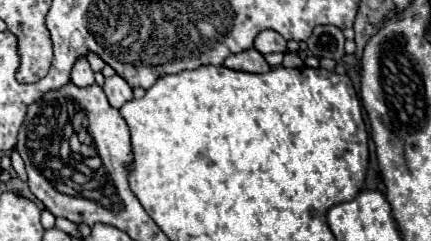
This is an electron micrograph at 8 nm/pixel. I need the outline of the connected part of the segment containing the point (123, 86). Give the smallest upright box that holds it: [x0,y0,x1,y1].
[103,75,133,109]

